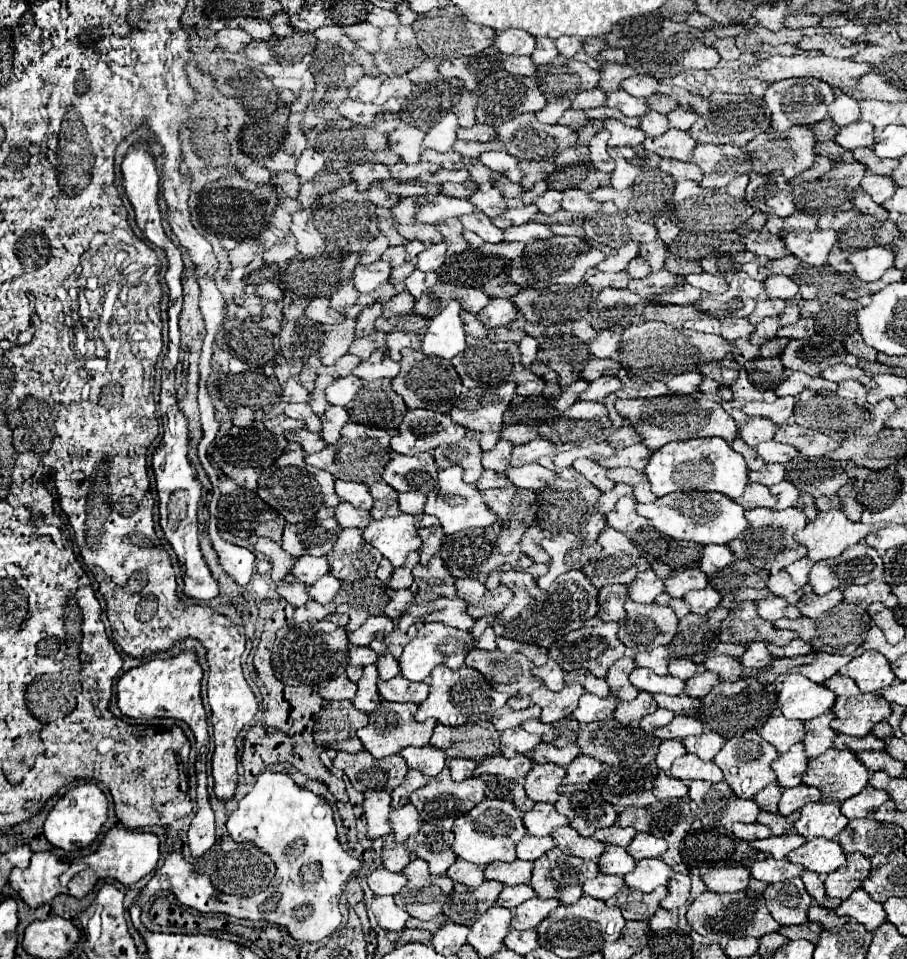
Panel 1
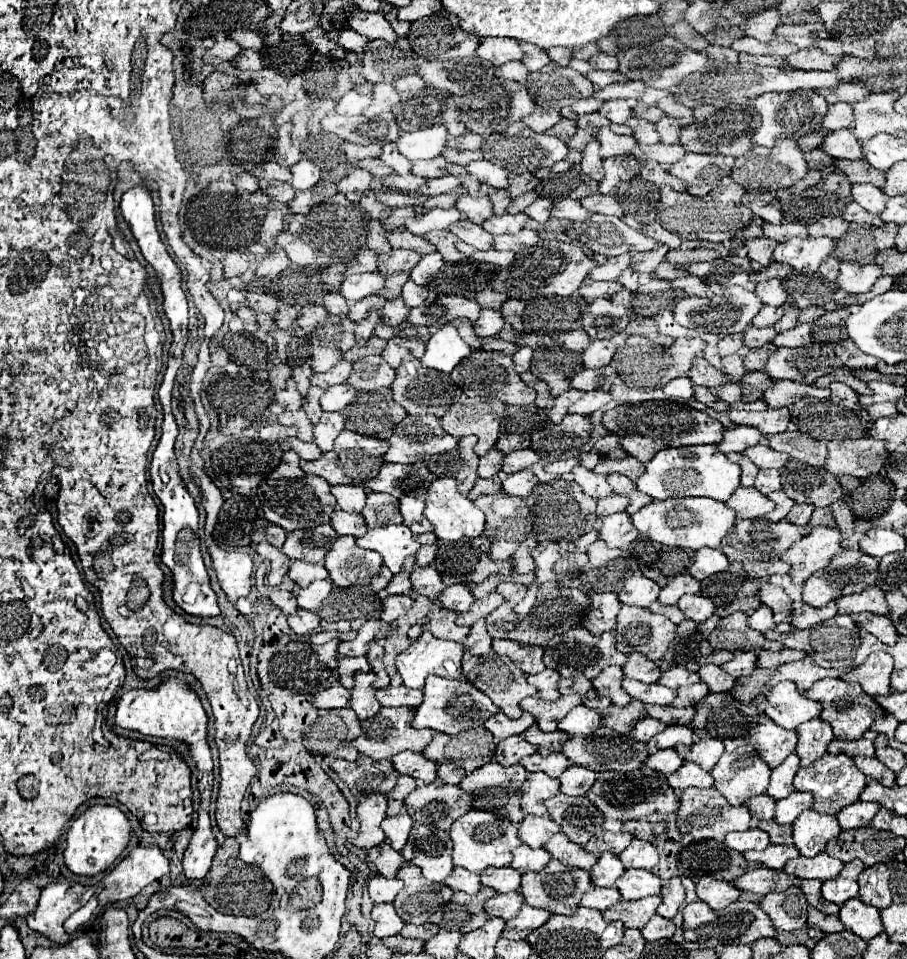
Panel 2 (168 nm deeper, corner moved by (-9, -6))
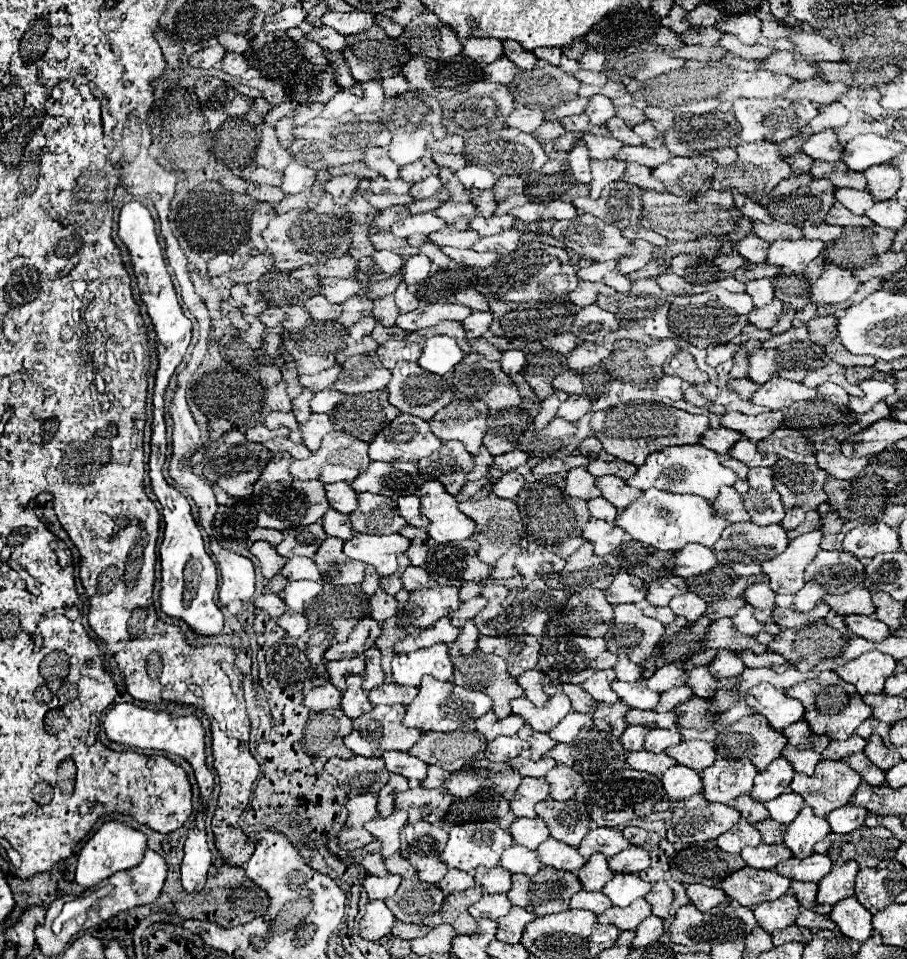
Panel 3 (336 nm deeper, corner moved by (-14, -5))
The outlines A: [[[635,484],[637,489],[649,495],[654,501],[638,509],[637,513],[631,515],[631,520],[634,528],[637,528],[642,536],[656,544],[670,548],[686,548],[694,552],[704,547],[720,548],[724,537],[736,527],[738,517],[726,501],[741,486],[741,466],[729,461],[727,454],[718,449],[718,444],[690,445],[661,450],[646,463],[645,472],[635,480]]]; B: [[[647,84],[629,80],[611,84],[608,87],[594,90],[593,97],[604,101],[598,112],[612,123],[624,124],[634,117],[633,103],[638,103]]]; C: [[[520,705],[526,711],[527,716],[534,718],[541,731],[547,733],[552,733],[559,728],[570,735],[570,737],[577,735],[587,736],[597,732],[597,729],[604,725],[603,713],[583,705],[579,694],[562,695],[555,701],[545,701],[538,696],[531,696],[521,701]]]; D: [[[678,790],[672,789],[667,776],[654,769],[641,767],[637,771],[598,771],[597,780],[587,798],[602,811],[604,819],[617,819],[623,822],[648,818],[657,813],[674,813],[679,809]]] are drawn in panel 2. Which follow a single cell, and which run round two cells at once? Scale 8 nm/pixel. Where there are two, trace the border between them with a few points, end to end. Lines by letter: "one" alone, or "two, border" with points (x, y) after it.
A: two, border (654, 500), (690, 495), (706, 496), (725, 503)
B: two, border (604, 102), (610, 98), (625, 98), (632, 103)
C: two, border (581, 704), (577, 704), (557, 724), (558, 727)
D: one

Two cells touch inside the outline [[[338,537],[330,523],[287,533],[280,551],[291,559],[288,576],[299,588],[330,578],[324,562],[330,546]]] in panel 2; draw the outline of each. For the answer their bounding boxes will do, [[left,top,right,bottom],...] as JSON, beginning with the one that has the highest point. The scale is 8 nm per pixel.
[[280,523,339,564],[288,560,330,588]]

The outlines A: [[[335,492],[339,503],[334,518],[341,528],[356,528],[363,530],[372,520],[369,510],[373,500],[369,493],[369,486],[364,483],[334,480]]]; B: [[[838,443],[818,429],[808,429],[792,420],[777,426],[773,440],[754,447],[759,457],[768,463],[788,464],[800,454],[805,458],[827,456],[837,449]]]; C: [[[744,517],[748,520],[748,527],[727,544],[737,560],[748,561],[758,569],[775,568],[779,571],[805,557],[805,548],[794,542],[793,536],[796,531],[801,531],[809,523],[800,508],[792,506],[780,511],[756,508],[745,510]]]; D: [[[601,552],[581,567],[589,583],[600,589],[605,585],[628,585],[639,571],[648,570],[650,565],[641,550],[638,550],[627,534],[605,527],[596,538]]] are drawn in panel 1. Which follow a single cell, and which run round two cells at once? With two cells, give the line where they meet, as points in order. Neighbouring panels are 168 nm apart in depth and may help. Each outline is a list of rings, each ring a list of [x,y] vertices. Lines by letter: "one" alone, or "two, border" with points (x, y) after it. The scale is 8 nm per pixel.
A: two, border (341, 502), (345, 501), (358, 508), (368, 510)
B: two, border (773, 440), (793, 446), (799, 453)
C: one
D: one

